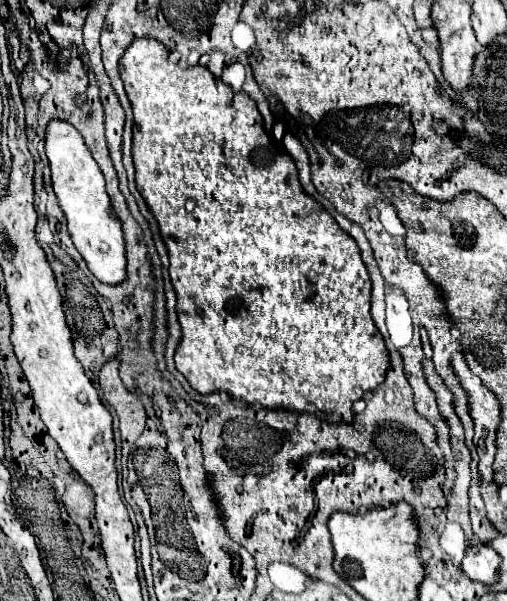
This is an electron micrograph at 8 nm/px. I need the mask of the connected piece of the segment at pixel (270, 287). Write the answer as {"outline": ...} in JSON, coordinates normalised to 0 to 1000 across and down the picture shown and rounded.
{"outline":[[[308,65],[260,68],[237,98],[237,128],[264,185],[260,261],[268,278],[268,311],[304,354],[335,421],[335,464],[351,491],[347,514],[359,541],[359,567],[343,591],[347,614],[371,631],[375,644],[398,657],[446,651],[473,674],[604,684],[643,697],[647,704],[694,704],[698,667],[714,664],[722,651],[734,651],[757,637],[761,617],[769,611],[765,581],[730,527],[730,461],[698,398],[671,381],[659,361],[639,351],[639,344],[619,328],[600,321],[576,261],[521,218],[517,191],[505,181],[505,171],[481,151],[458,151],[454,141],[446,141],[434,128],[418,125],[398,108],[359,115],[355,108],[335,105],[331,82]]]}

